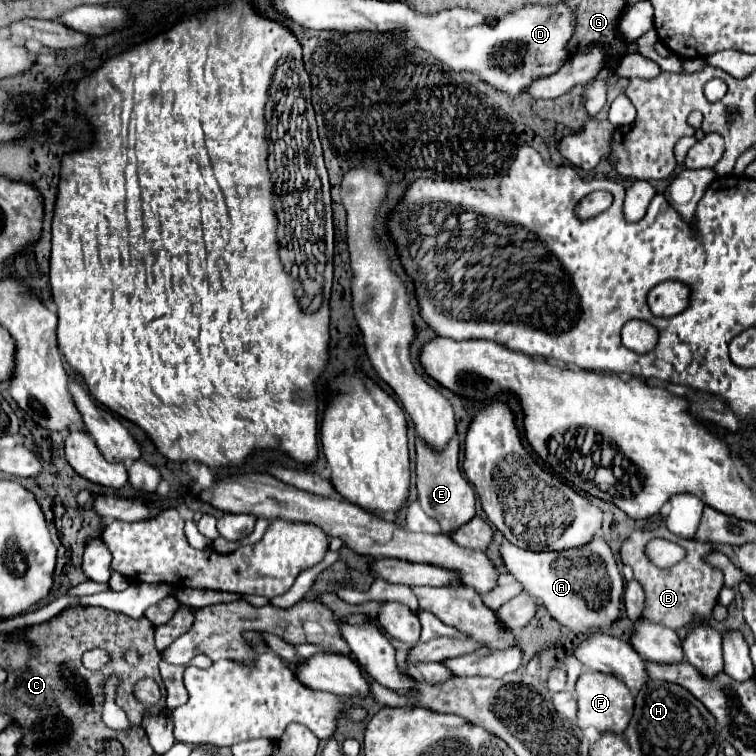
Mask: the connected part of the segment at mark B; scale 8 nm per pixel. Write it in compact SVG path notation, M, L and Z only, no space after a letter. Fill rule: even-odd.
M634 531L622 543L620 559L622 559L624 565L632 567L634 579L642 585L642 589L646 593L646 599L648 599L648 609L644 609L646 619L650 619L656 625L664 625L664 627L676 631L680 627L686 627L686 625L698 621L698 619L710 619L712 617L712 609L718 603L718 595L720 595L720 589L722 589L724 581L722 581L718 569L712 569L710 565L704 565L702 557L708 551L712 551L712 545L696 543L694 539L676 537L668 531ZM656 537L676 541L680 547L686 549L686 557L670 569L658 569L646 555L648 541L652 541Z

